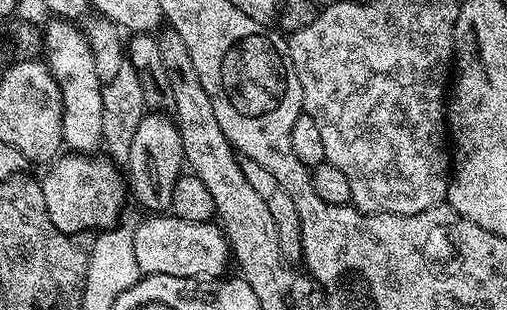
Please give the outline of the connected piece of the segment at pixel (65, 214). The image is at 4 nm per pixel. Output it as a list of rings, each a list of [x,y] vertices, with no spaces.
[[[66,155],[60,156],[50,166],[47,178],[42,178],[41,184],[47,194],[47,210],[53,219],[53,227],[66,232],[71,228],[74,232],[81,229],[95,229],[107,227],[119,217],[119,208],[125,197],[125,177],[119,173],[110,160],[95,157],[99,155]]]

